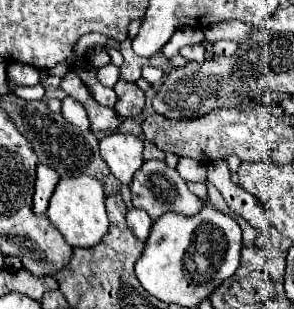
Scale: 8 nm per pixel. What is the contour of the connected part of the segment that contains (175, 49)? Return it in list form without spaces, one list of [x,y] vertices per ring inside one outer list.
[[[187,27],[187,29],[177,29],[177,31],[173,33],[173,37],[169,39],[169,43],[163,47],[163,53],[171,59],[173,55],[179,53],[181,47],[185,47],[185,45],[189,45],[189,43],[203,43],[203,41],[205,41],[205,37],[203,37],[203,33],[201,33],[199,29],[191,29],[191,27]]]

